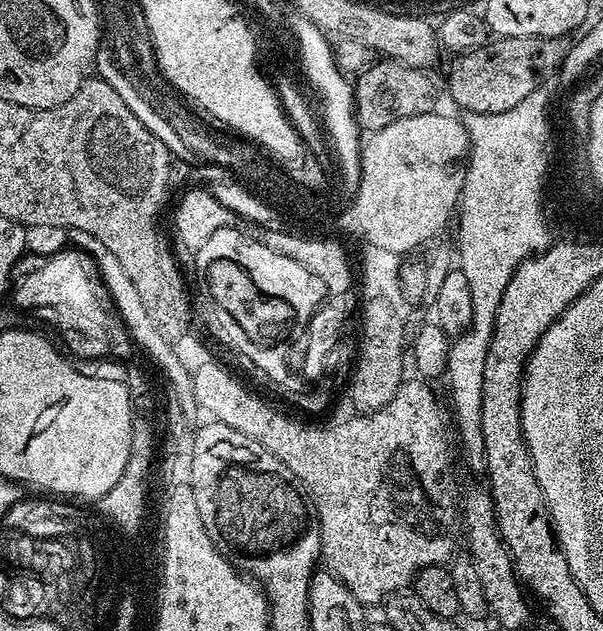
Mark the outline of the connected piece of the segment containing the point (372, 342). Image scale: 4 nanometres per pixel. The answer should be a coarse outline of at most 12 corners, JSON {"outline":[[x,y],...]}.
{"outline":[[387,297],[366,299],[351,401],[375,413],[405,380],[399,321]]}

